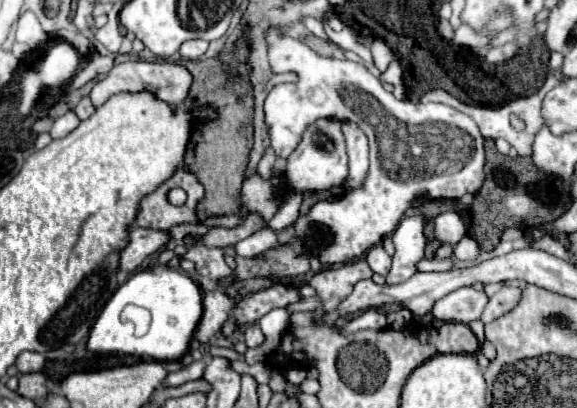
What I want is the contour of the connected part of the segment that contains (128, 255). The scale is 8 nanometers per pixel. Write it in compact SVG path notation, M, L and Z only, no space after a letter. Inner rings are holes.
M130 227L128 229L128 245L120 251L118 271L126 273L126 275L134 273L148 255L164 249L166 241L168 241L166 231L150 231L150 229L142 229L142 227Z

